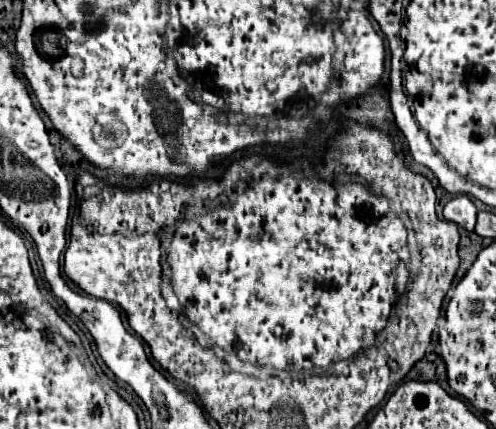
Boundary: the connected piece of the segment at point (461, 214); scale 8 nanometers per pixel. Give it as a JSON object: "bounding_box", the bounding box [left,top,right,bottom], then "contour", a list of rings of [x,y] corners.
{"bounding_box":[443,196,477,232],"contour":[[[455,196],[443,208],[445,220],[463,226],[469,232],[475,228],[475,214],[477,214],[477,208],[475,208],[475,204],[467,196]]]}

